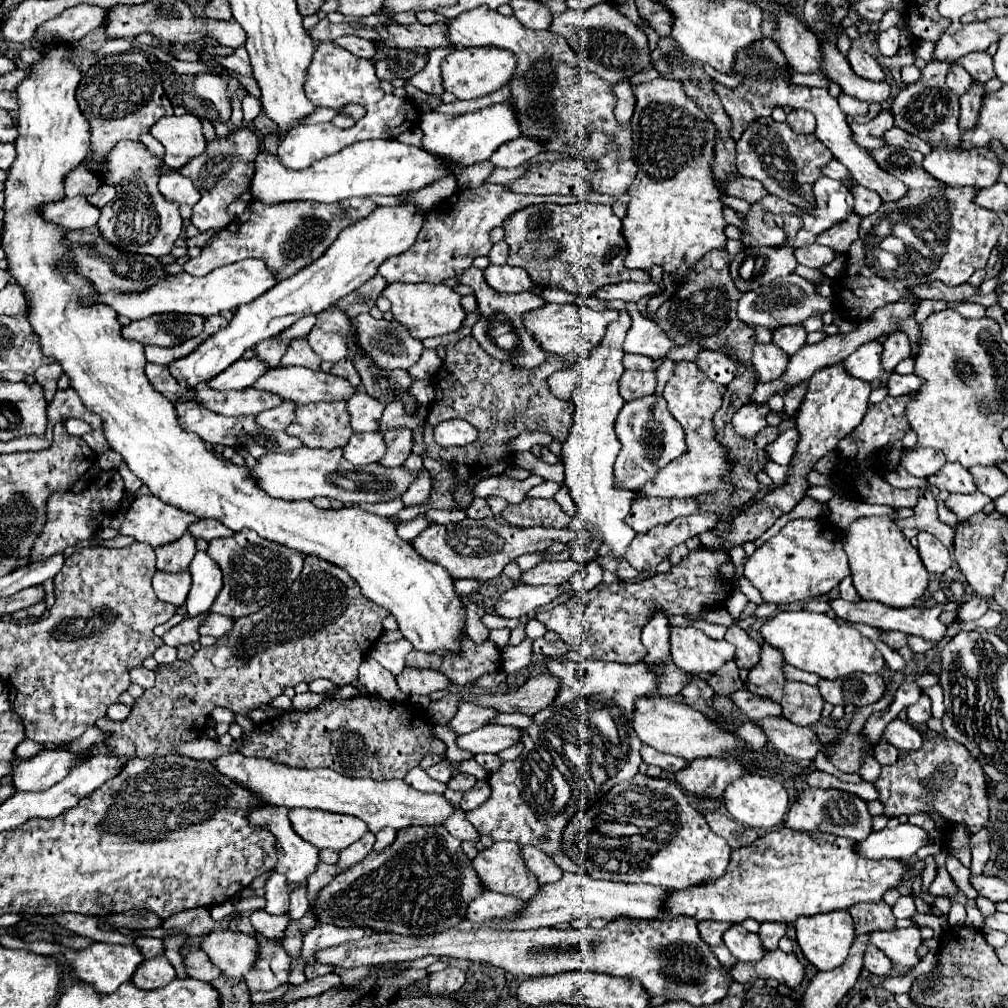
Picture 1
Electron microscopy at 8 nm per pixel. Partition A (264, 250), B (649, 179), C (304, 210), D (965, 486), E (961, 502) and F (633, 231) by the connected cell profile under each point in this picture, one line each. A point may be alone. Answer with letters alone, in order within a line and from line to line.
A C
B F
D
E

